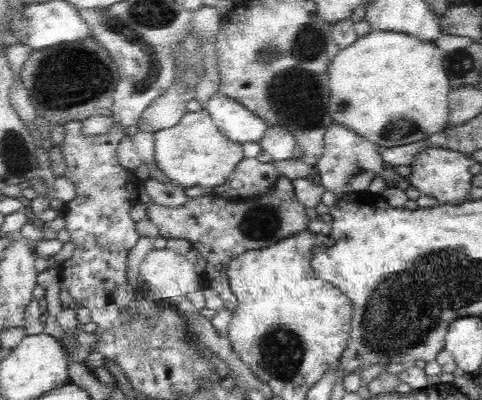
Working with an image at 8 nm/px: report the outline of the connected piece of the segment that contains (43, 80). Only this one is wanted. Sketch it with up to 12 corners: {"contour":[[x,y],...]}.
{"contour":[[94,40],[33,51],[20,70],[54,125],[113,114],[120,80]]}

